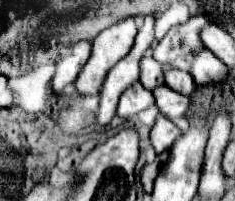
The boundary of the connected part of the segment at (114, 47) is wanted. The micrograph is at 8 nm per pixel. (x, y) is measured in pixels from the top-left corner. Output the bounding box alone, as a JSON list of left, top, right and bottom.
[73,17,137,95]

